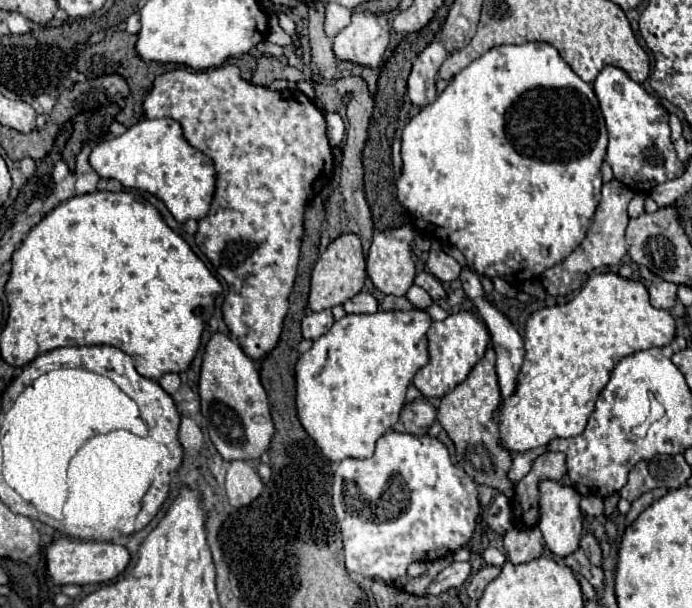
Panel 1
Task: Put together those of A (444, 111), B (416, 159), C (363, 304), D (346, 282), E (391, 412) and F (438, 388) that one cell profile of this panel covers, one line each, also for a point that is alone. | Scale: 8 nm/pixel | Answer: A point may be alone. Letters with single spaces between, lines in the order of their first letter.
A B
C
D
E
F

